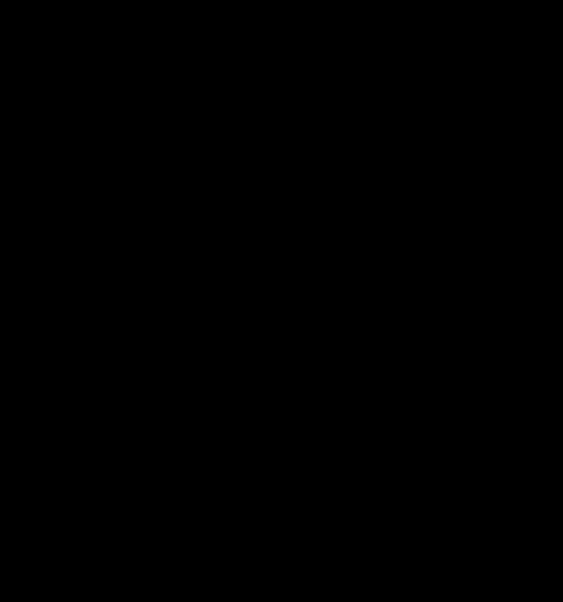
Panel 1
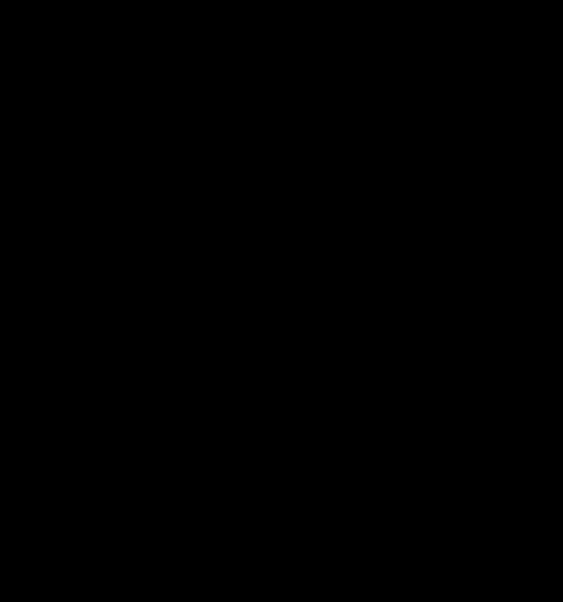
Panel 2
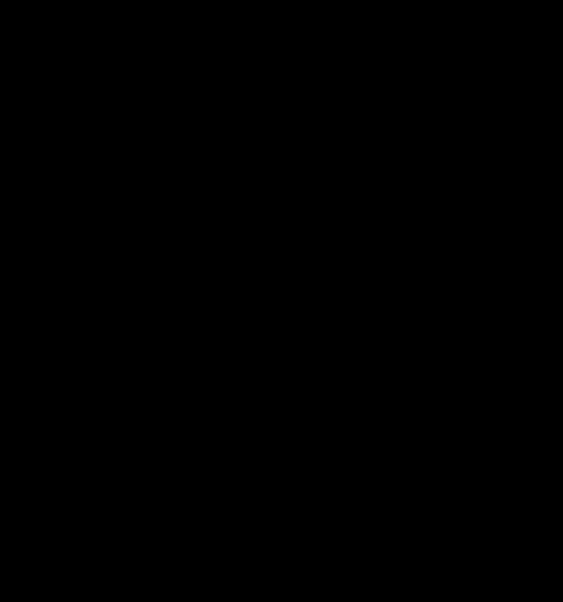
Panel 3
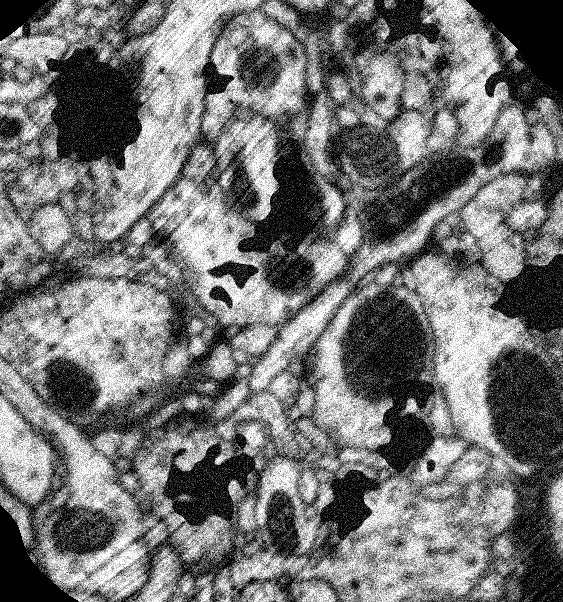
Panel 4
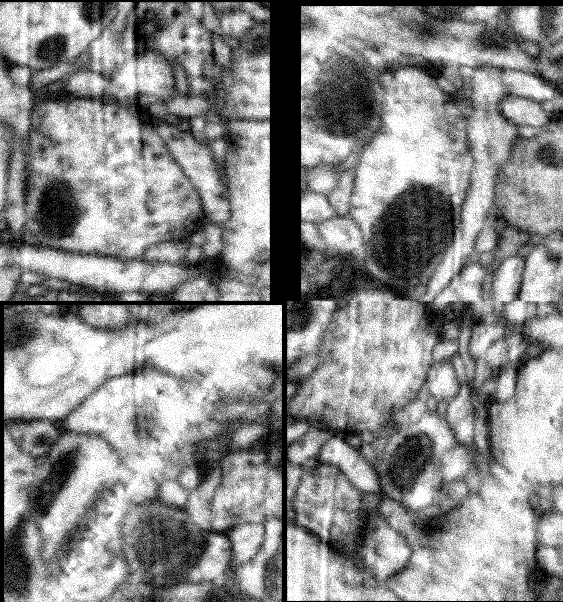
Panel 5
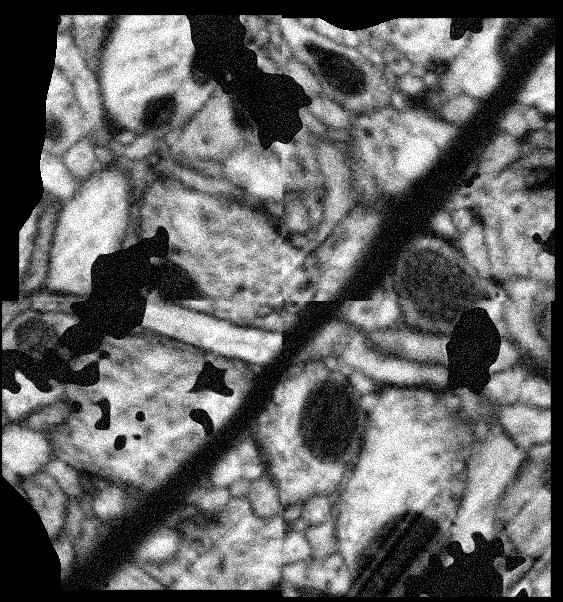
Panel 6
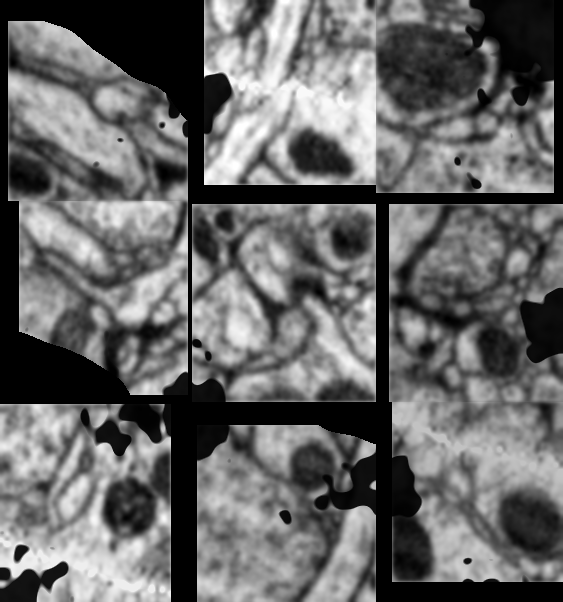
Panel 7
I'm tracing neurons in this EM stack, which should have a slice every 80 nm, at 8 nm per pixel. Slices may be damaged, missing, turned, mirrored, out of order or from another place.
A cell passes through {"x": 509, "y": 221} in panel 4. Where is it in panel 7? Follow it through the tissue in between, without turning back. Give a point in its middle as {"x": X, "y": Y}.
{"x": 244, "y": 139}

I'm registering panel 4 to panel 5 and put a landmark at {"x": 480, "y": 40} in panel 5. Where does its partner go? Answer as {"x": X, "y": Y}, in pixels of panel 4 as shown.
{"x": 439, "y": 180}

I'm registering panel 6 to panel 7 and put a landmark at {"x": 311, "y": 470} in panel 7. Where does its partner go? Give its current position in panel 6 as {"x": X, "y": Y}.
{"x": 45, "y": 343}

